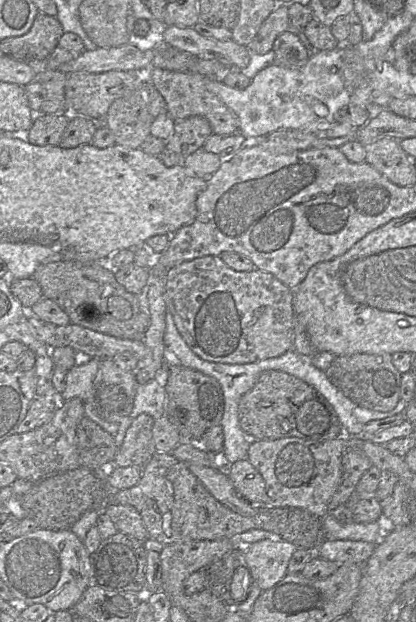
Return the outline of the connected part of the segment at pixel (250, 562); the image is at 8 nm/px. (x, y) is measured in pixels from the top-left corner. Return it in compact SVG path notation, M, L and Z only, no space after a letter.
M276 538L243 547L250 578L262 591L274 587L288 574L288 563L297 550L295 545Z

